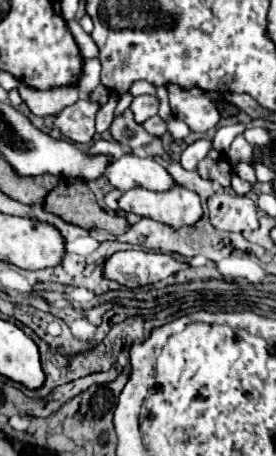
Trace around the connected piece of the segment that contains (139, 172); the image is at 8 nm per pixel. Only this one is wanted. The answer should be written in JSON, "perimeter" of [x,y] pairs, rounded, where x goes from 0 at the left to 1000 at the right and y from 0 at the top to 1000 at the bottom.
{"perimeter":[[[486,338],[413,351],[391,364],[384,386],[399,404],[442,421],[493,408],[587,421],[587,417],[616,417],[616,408],[638,408],[630,390],[558,346],[507,346]]]}

